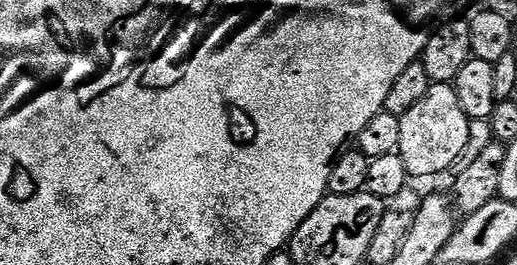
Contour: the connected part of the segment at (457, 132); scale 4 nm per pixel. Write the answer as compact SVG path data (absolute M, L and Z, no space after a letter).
M432 83L429 93L409 109L409 113L399 116L401 121L401 145L397 154L405 161L405 169L412 180L427 179L430 175L439 175L447 171L467 151L471 143L472 120L467 118L465 109L461 109L461 101L457 101L457 93L450 83Z

